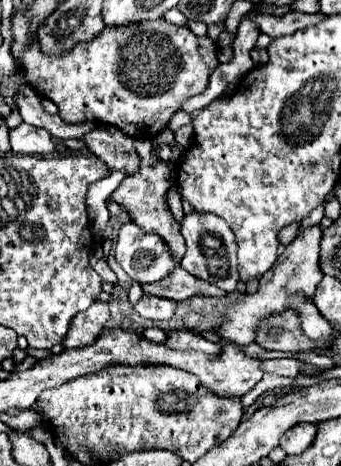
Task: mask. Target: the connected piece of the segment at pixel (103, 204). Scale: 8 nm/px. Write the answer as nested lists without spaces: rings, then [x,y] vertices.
[[[113,171],[109,177],[105,177],[103,181],[95,181],[89,187],[89,197],[87,197],[87,209],[89,209],[89,217],[93,223],[93,231],[95,237],[99,239],[99,235],[103,233],[107,221],[109,221],[109,211],[107,211],[107,197],[119,187],[119,183],[127,177],[125,171]]]

